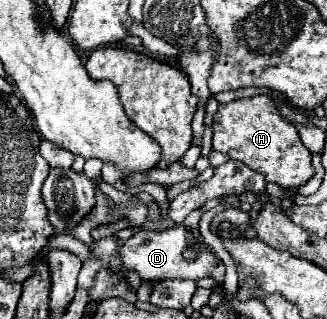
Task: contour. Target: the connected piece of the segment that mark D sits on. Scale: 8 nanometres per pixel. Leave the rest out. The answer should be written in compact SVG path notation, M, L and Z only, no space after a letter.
M178 225L172 229L166 229L162 233L150 233L150 231L140 231L136 235L132 235L126 245L120 249L120 259L124 263L124 269L132 269L140 275L140 279L144 281L154 281L154 279L200 279L200 277L208 277L210 271L216 267L216 255L210 253L208 249L204 249L202 245L196 247L194 251L198 253L196 261L186 261L182 257L182 251L188 247L188 227L186 225Z

